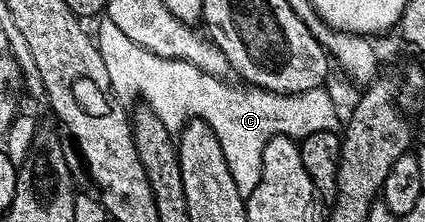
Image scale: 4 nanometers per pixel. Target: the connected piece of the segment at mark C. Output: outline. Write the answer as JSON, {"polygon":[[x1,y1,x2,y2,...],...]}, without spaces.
{"polygon":[[107,16,99,24,96,43,118,100,127,101,131,92,140,94,145,99,145,105,153,109,172,134,182,131,192,120,203,120,212,126,213,132,220,139,229,169,236,178,236,186,240,186,242,196,249,198,256,186,260,186,263,154,270,140,284,136,301,142,314,133,339,129,338,108,329,89,317,88,296,96,276,95,253,86,241,86,236,90,219,77,204,74,191,63,160,58,136,46]]}

